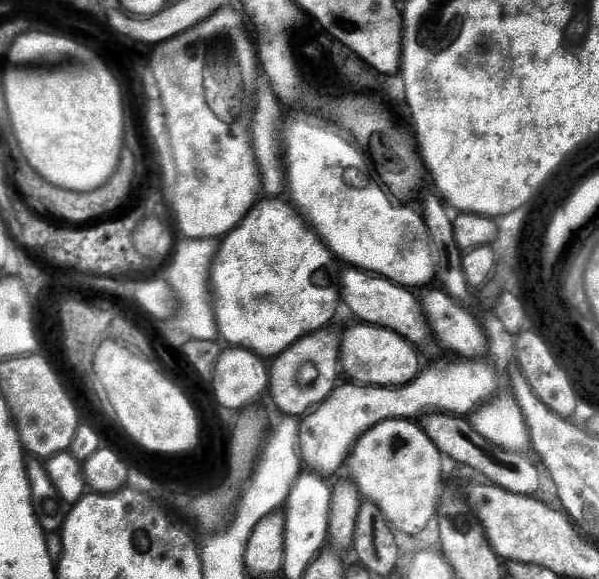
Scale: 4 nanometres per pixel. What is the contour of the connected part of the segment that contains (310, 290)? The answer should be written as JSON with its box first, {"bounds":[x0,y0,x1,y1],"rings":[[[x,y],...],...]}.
{"bounds":[212,198,340,358],"rings":[[[266,198],[251,210],[237,228],[233,228],[221,241],[213,260],[212,271],[212,301],[214,312],[218,319],[218,335],[227,345],[235,348],[244,348],[259,358],[273,358],[279,356],[288,346],[295,344],[300,338],[312,332],[327,329],[334,320],[334,311],[340,308],[340,288],[336,283],[336,276],[330,273],[330,267],[336,264],[335,257],[329,248],[322,243],[322,237],[310,227],[309,223],[300,215],[297,208],[289,203],[285,204],[282,198]]]}

